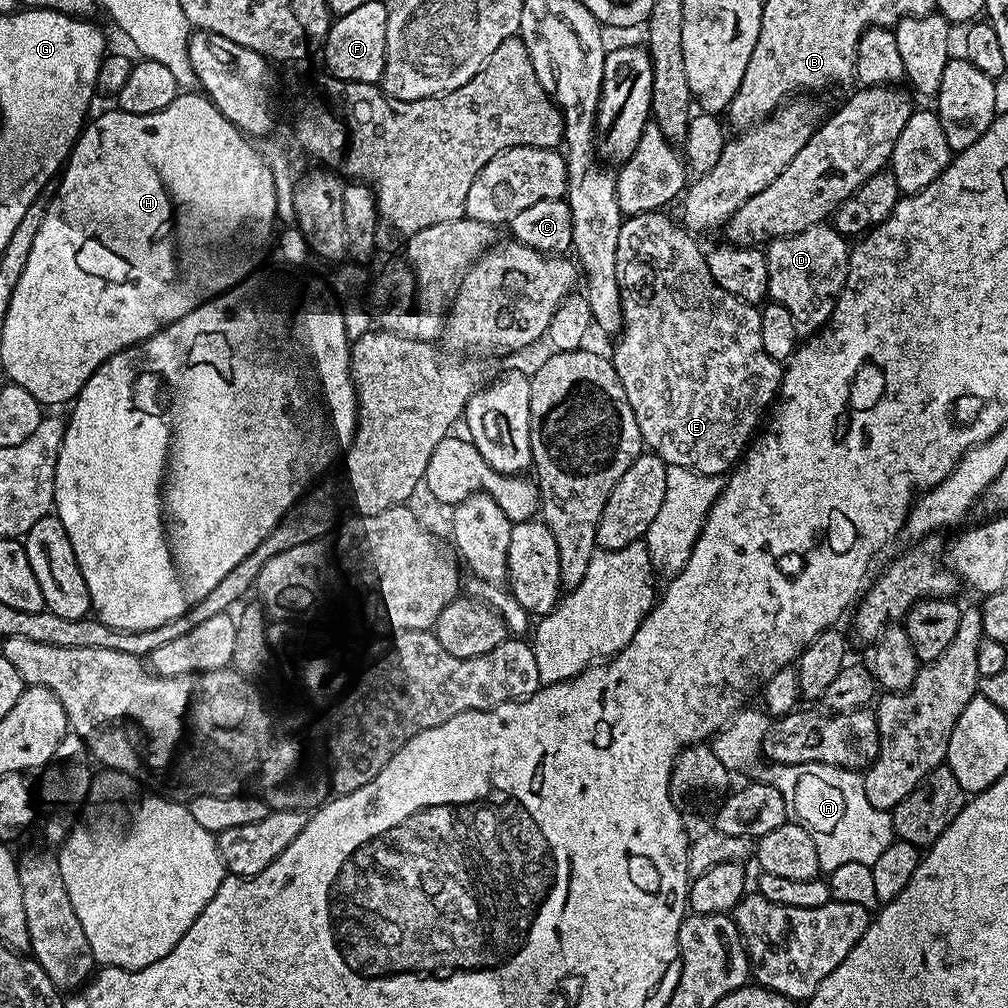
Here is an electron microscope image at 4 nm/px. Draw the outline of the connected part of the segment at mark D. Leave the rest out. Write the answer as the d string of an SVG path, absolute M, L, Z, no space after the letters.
M828 222L815 224L793 236L783 236L767 245L764 252L768 271L767 299L790 310L797 337L807 338L820 331L832 317L846 282L849 251L849 241Z

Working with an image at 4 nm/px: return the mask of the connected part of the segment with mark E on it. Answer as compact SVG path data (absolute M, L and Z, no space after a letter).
M659 211L630 216L621 223L618 230L618 266L616 269L618 270L624 327L619 333L620 341L617 342L616 349L610 352L610 359L616 367L616 376L622 382L622 390L626 390L630 410L634 410L634 418L638 418L638 430L642 434L645 445L656 455L661 456L667 465L686 466L686 470L694 470L698 474L723 477L744 455L754 433L761 427L760 415L764 411L765 415L775 401L780 390L780 379L784 376L784 368L781 361L770 358L770 354L762 350L760 308L747 304L734 294L722 290L722 286L718 286L718 282L710 278L710 270L704 261L706 252L703 247L700 249L696 245L697 237L677 223L675 219L674 221L667 220L664 215L663 211Z

